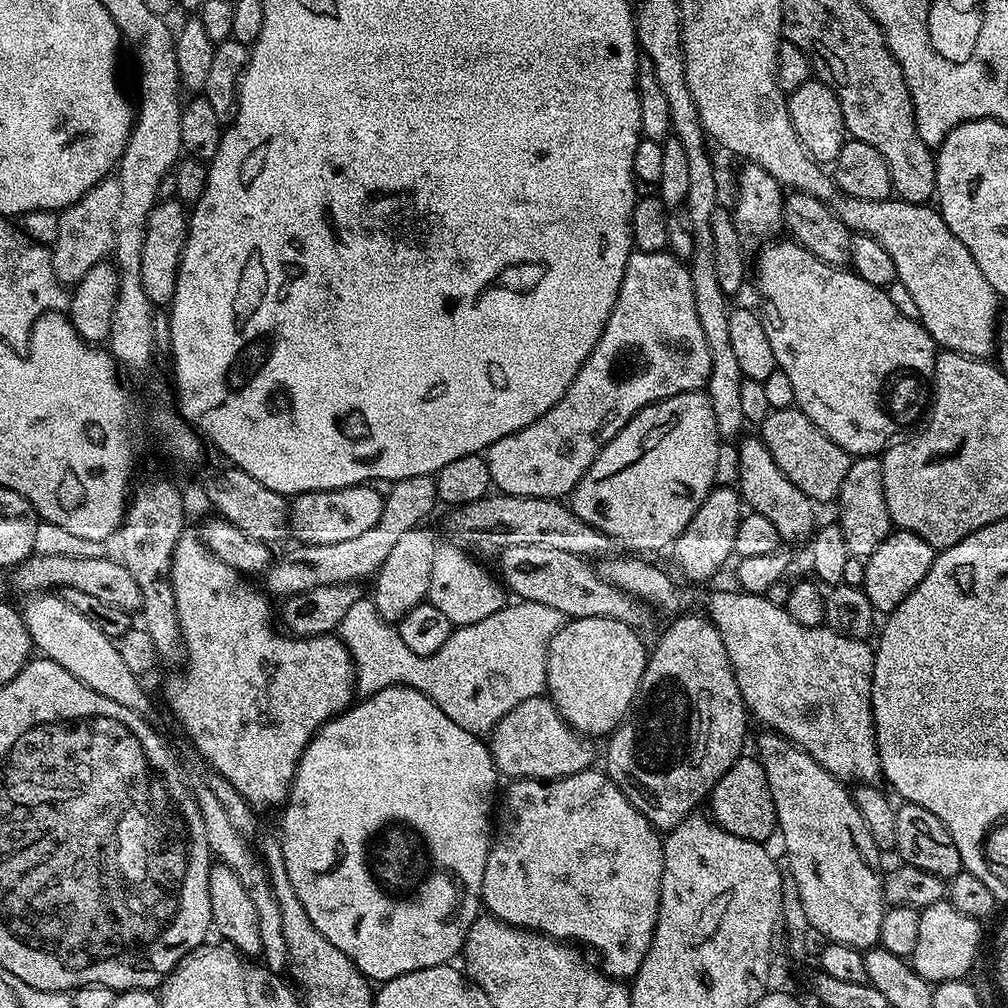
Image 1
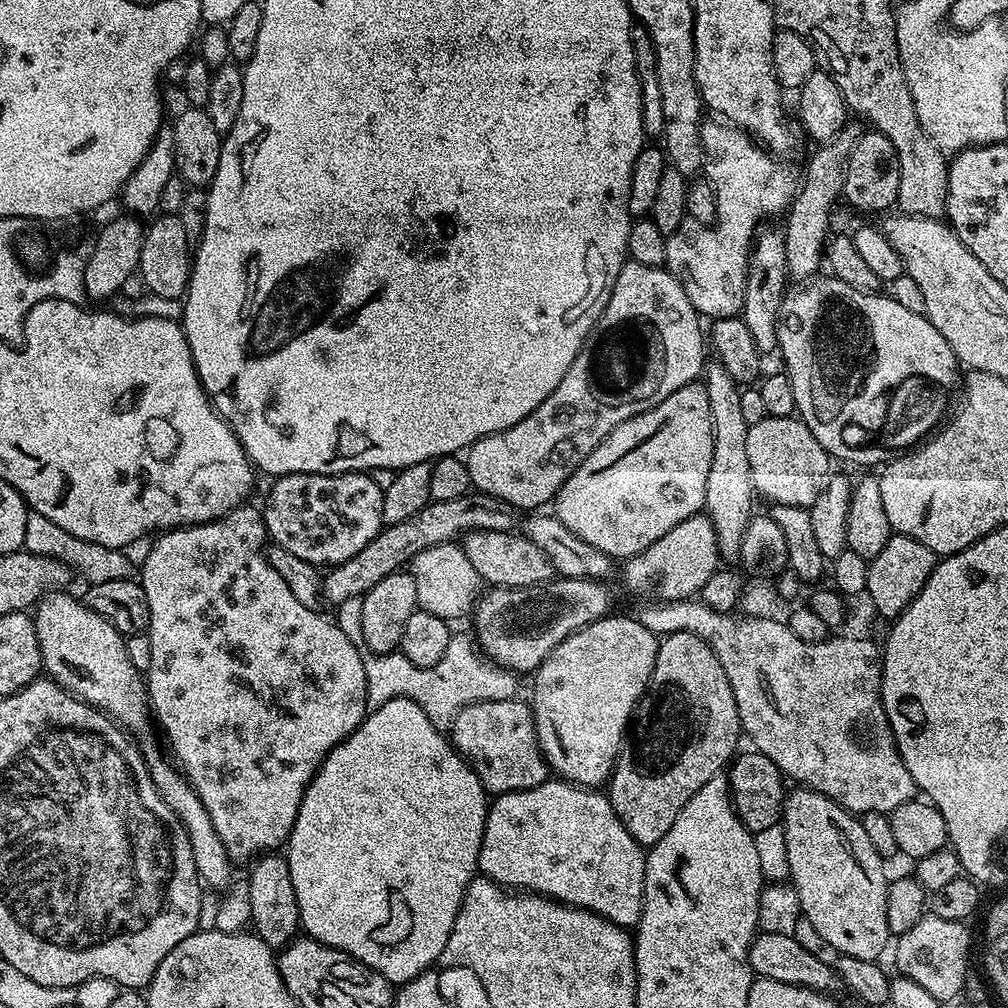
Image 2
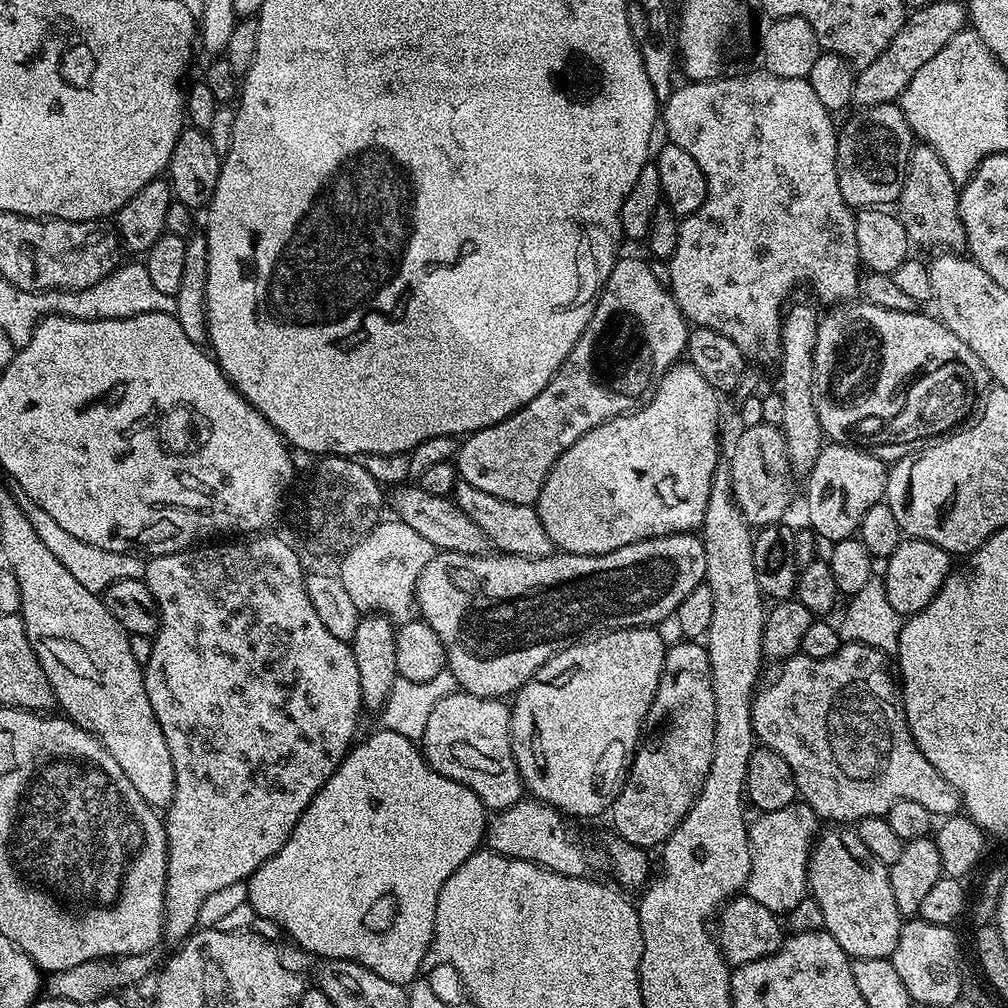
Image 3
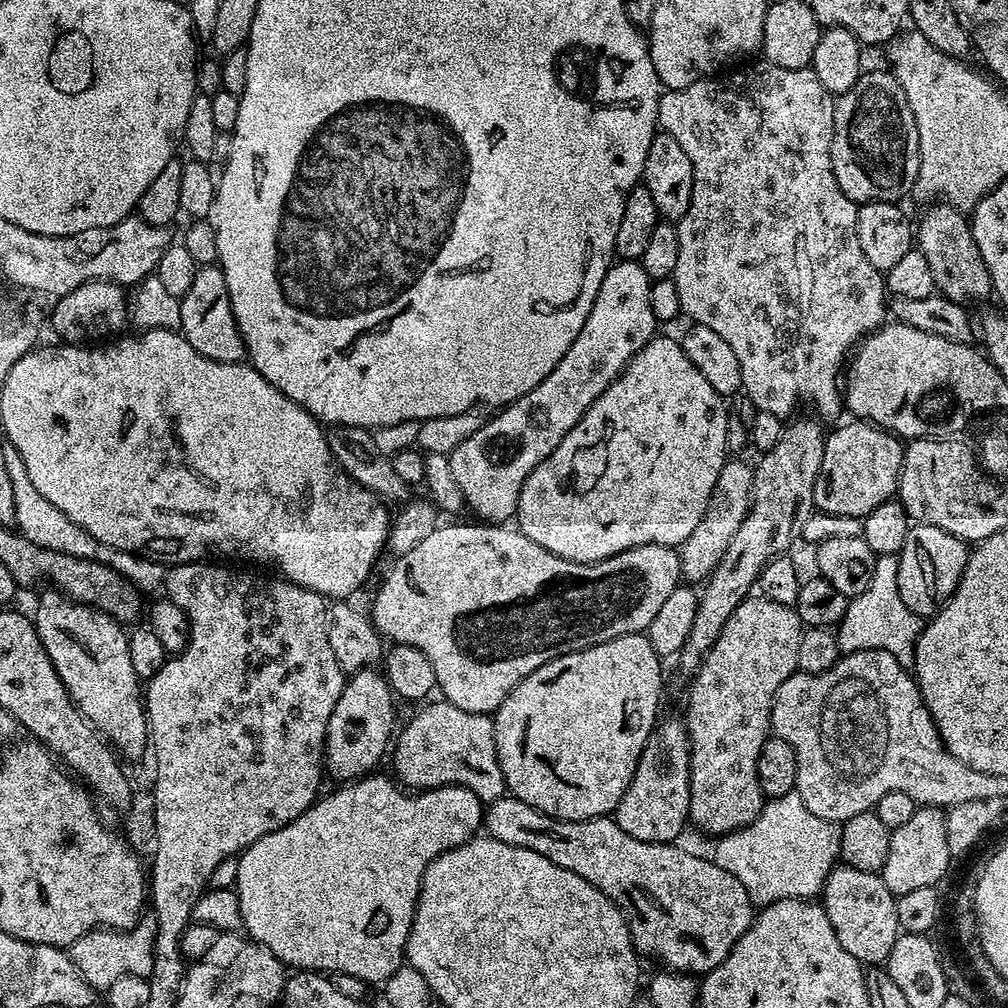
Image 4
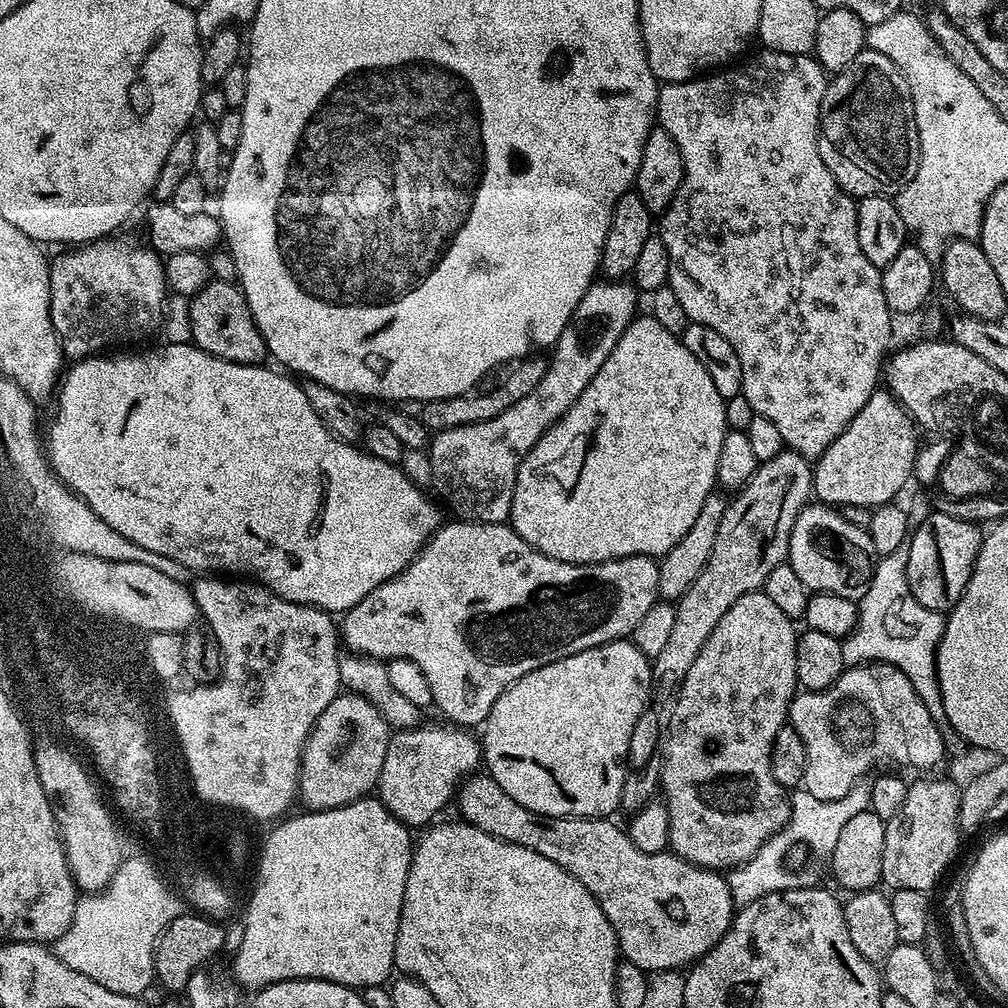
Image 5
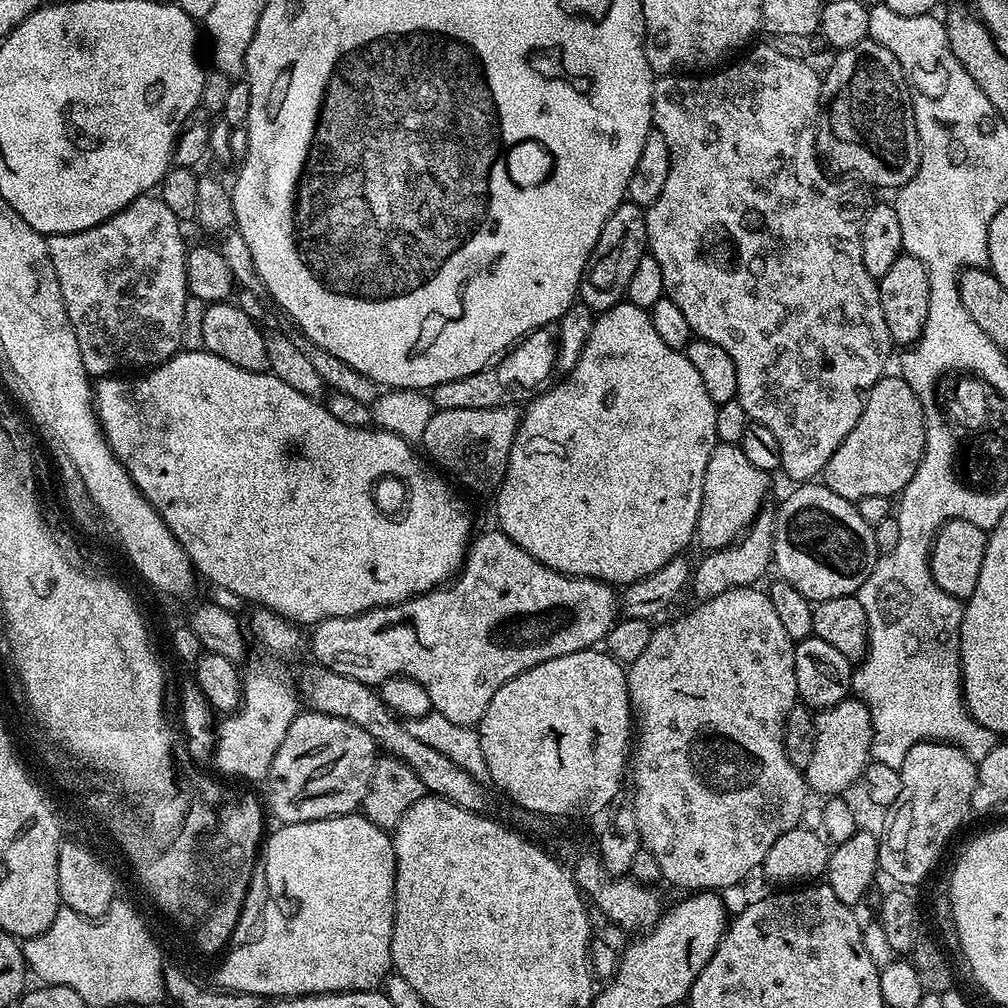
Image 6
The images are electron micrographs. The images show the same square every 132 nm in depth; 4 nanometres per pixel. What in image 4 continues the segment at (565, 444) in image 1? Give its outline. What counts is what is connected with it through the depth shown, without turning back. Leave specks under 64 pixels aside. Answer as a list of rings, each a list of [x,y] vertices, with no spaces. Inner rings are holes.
[[[617,259],[608,273],[602,278],[602,286],[598,286],[598,294],[594,298],[594,306],[582,326],[578,330],[578,338],[566,350],[562,362],[554,366],[554,370],[534,390],[530,390],[522,398],[518,398],[512,404],[505,404],[495,413],[493,418],[485,419],[482,430],[478,434],[470,434],[462,446],[458,446],[447,457],[446,463],[450,466],[450,474],[454,474],[454,482],[458,486],[460,495],[467,507],[472,508],[473,517],[484,522],[503,525],[511,521],[516,515],[518,498],[526,478],[549,456],[570,434],[572,427],[579,422],[582,414],[590,410],[590,406],[606,391],[611,384],[620,376],[621,370],[626,367],[657,335],[658,322],[654,318],[654,310],[650,310],[650,286],[652,281],[648,279],[646,270],[635,260]]]

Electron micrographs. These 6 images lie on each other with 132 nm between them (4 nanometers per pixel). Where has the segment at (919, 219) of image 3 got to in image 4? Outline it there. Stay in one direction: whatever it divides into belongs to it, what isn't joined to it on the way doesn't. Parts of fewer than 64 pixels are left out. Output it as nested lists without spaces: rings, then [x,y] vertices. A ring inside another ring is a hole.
[[[932,202],[927,205],[928,213],[921,218],[914,232],[918,251],[924,255],[934,274],[936,292],[954,302],[967,305],[968,300],[984,300],[993,295],[990,270],[982,258],[982,250],[974,242],[969,217],[947,202]]]

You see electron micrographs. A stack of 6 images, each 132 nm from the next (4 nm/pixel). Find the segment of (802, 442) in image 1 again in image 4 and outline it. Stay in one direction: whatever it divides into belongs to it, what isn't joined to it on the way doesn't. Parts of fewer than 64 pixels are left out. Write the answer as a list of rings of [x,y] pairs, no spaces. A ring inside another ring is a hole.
[[[725,459],[722,470],[718,474],[718,482],[714,482],[710,502],[706,502],[706,514],[702,514],[702,522],[698,522],[690,538],[686,538],[686,542],[678,546],[681,577],[692,586],[707,581],[711,576],[722,554],[726,554],[726,546],[730,546],[734,534],[738,534],[738,526],[742,526],[748,507],[752,504],[753,465],[747,464],[744,460],[732,459]]]

